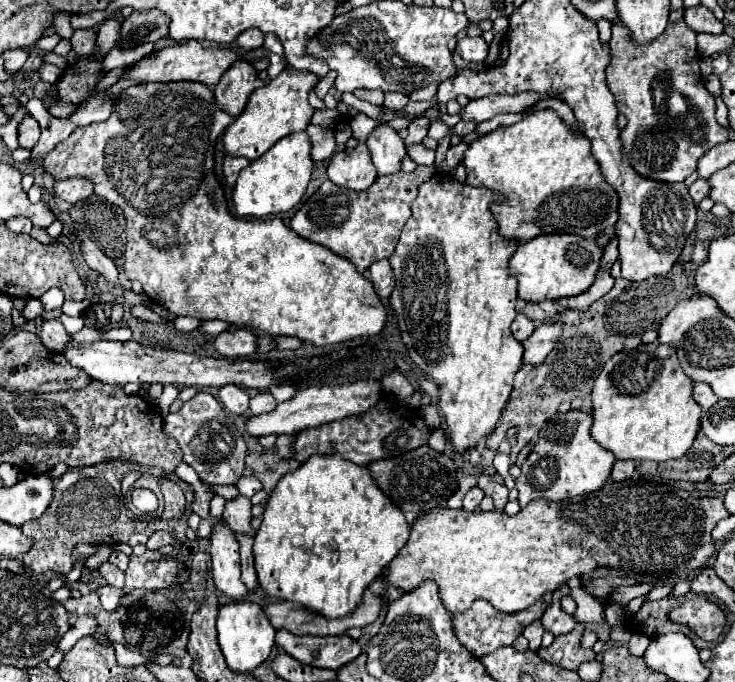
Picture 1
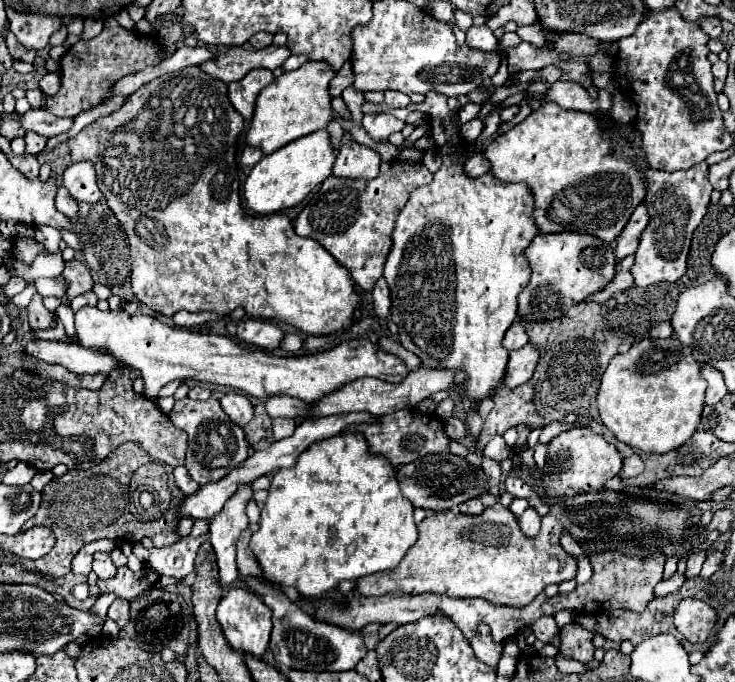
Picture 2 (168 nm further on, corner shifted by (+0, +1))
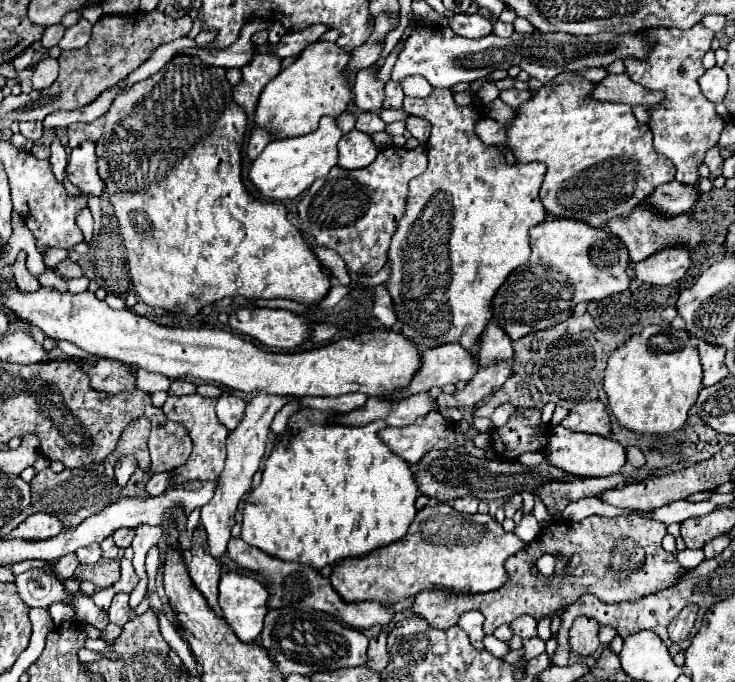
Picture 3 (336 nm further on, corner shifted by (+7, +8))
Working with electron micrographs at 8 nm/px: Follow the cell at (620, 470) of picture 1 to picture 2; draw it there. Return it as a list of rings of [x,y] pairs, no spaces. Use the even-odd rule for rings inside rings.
[[[633,454],[633,456],[629,456],[629,458],[625,458],[623,460],[623,470],[621,470],[621,478],[631,478],[631,476],[639,476],[641,472],[643,472],[643,468],[645,468],[645,464],[643,464],[643,460],[637,456],[637,454]]]

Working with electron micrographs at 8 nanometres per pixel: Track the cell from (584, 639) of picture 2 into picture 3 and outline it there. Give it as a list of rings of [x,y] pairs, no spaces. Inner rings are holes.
[[[578,617],[574,619],[570,627],[570,651],[578,657],[590,657],[598,647],[598,629],[600,625],[594,623],[594,619],[588,617]]]

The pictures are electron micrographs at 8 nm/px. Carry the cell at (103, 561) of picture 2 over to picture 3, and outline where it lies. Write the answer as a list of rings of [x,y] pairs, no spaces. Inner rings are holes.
[[[92,543],[88,547],[82,547],[76,551],[82,567],[94,567],[100,559],[102,559],[102,551],[100,551],[100,545],[98,543]]]

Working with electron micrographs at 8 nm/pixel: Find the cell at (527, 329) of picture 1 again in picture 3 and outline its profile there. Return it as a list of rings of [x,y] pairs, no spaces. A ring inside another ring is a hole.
[[[494,321],[488,323],[480,341],[482,341],[480,351],[478,351],[478,363],[480,365],[494,363],[494,359],[510,359],[514,355],[510,337]]]

